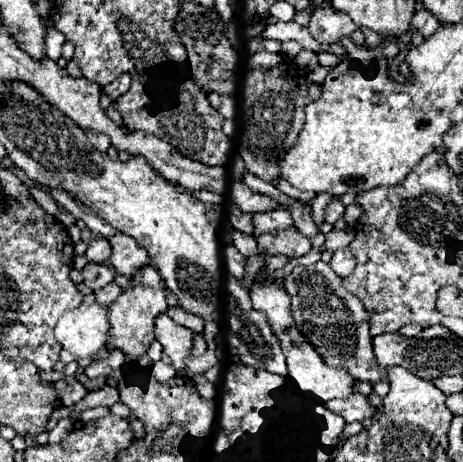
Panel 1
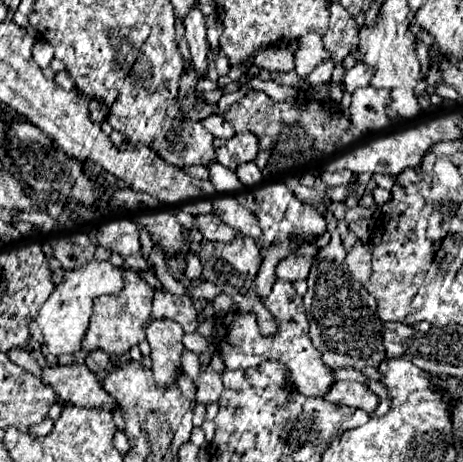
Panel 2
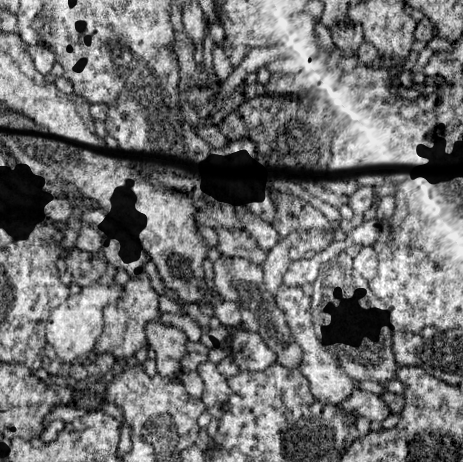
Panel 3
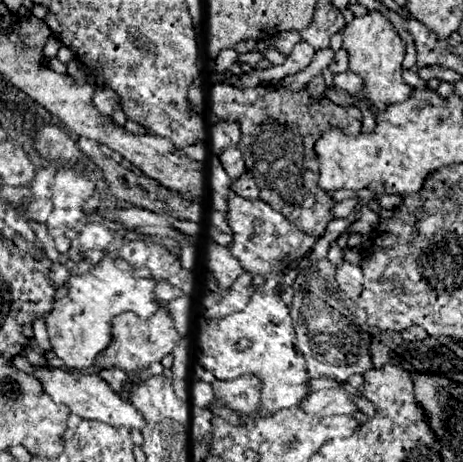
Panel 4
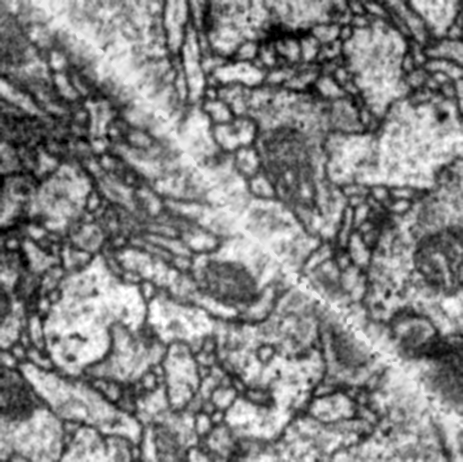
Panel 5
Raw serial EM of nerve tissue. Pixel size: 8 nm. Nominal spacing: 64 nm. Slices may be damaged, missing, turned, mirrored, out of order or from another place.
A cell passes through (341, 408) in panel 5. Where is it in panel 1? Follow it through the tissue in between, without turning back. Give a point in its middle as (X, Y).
(356, 407)

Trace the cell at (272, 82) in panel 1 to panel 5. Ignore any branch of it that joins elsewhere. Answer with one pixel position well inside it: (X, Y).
(292, 126)

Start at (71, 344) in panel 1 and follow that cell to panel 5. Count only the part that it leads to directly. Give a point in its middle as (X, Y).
(77, 332)

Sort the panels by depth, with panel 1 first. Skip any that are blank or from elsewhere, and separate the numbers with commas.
1, 3, 2, 4, 5

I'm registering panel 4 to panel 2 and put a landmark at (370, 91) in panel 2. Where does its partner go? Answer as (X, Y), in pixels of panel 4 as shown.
(355, 72)

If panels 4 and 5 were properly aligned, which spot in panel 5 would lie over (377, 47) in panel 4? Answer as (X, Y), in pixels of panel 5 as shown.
(380, 41)

